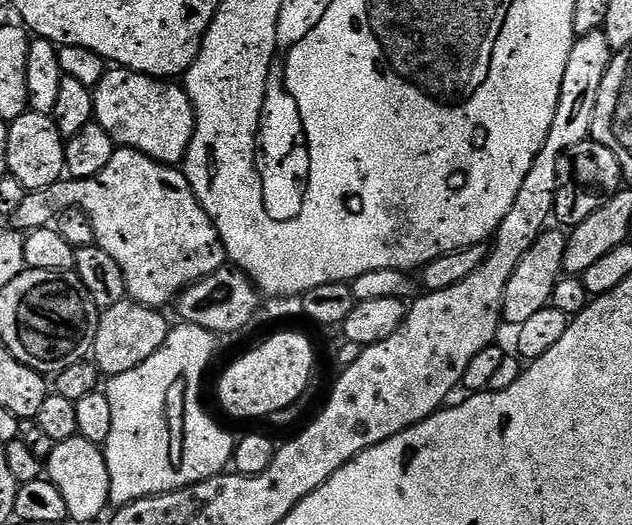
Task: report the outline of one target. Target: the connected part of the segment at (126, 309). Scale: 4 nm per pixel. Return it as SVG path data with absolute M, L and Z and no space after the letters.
M125 299L99 314L98 331L94 335L90 357L105 378L134 371L134 367L146 363L146 359L150 359L150 355L166 343L170 322L160 313L163 312L159 308Z

